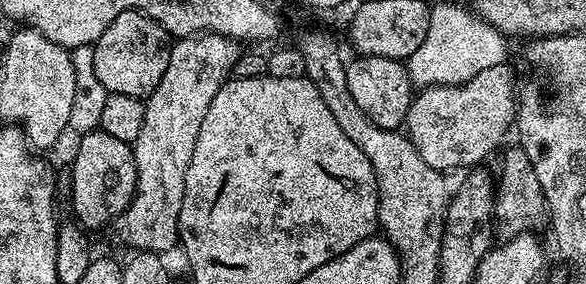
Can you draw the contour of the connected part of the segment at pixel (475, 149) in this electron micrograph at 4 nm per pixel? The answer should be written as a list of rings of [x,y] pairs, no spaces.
[[[509,65],[489,66],[464,84],[433,84],[414,93],[405,135],[429,166],[444,174],[450,173],[450,168],[467,170],[482,165],[483,159],[504,143],[503,135],[510,133],[515,123],[517,103],[517,79]]]

